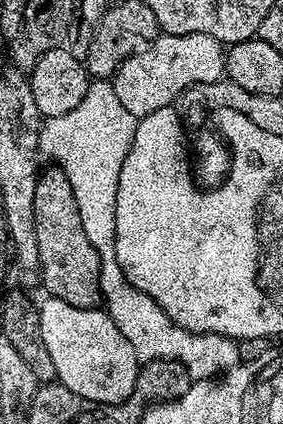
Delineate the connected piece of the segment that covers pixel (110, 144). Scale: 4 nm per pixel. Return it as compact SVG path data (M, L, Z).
M104 79L91 82L86 91L86 99L74 107L74 111L66 111L66 115L49 117L40 127L40 152L45 158L53 157L55 164L66 173L70 179L70 187L74 187L74 199L78 199L78 211L82 219L82 227L86 231L86 239L94 243L94 251L100 256L100 296L102 305L114 319L118 331L126 335L130 347L134 347L134 355L143 362L146 361L179 361L184 372L193 382L215 379L229 371L235 370L241 364L238 351L231 340L217 333L192 333L189 329L174 324L170 318L142 291L138 291L126 279L122 267L118 267L118 259L114 255L114 215L118 199L118 175L122 171L122 163L130 151L130 143L134 139L138 118L130 115L126 107L114 95L112 85Z

